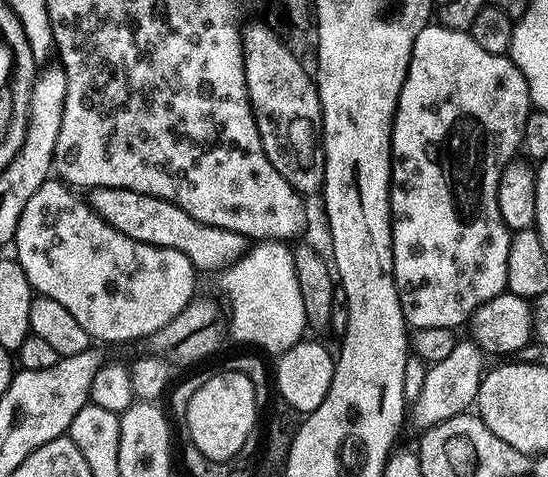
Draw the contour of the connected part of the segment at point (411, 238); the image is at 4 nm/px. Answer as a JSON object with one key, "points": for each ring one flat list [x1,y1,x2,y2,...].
{"points":[[434,22,416,38,410,55,410,65,406,71,406,81,400,90,398,109,394,111,394,126,390,129,390,215,394,234,394,285,398,288,398,301,402,307,402,317,411,329,446,327,460,329,462,323,469,321,482,304,507,291,508,246,511,231,500,218,500,206,496,194,500,186,500,174,511,160,519,155,524,134,524,122,532,110,530,91,524,74,517,68,509,55,497,56,483,50,469,32,448,30]]}

